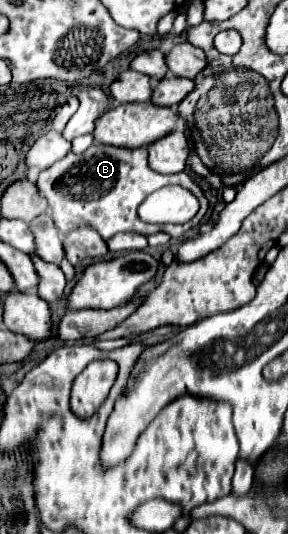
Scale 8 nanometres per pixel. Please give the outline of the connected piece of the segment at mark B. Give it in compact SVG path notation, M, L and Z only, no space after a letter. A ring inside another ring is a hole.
M92 144L86 152L74 154L70 152L66 158L58 160L50 168L42 170L36 186L40 194L48 200L50 206L50 216L60 232L60 236L66 236L66 232L72 232L80 226L92 226L104 240L110 240L118 232L138 232L144 236L150 236L154 232L168 232L172 238L180 238L188 234L192 228L196 228L206 210L208 210L208 198L204 190L186 174L158 174L148 166L148 150L146 148L116 148L110 144ZM166 184L180 184L188 190L194 192L194 196L200 200L200 210L198 214L186 222L186 224L148 224L138 218L138 206L146 200L146 196ZM94 190L108 190L100 196L92 196Z

